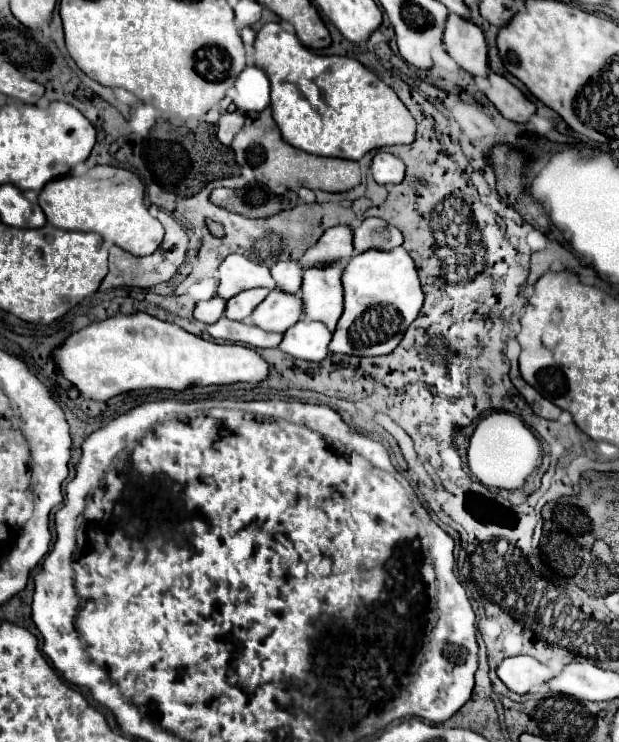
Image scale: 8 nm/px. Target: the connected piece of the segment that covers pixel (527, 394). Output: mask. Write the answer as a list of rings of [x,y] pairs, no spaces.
[[[510,353],[510,379],[514,383],[514,387],[520,391],[520,395],[530,403],[530,407],[534,409],[536,415],[544,417],[544,419],[558,419],[558,415],[562,413],[562,409],[558,409],[554,403],[550,403],[548,399],[544,399],[534,387],[530,387],[520,375],[518,375],[518,363],[516,363],[516,353]]]

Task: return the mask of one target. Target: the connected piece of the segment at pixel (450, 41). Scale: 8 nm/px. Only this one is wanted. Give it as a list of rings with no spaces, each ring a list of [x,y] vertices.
[[[454,13],[448,15],[442,41],[448,55],[468,73],[486,75],[488,53],[484,33],[478,25],[468,19],[462,19]]]

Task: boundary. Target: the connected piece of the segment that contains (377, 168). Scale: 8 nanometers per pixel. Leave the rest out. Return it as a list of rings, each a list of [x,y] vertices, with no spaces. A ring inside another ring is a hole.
[[[380,151],[372,161],[372,175],[374,175],[374,181],[380,185],[400,183],[404,179],[404,163],[392,153]]]

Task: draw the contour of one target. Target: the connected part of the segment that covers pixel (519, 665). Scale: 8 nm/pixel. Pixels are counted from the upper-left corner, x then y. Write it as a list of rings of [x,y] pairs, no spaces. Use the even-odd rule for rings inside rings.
[[[516,655],[504,659],[496,673],[510,691],[520,695],[528,693],[536,685],[544,685],[546,679],[554,677],[554,673],[546,665],[538,663],[530,655]]]

